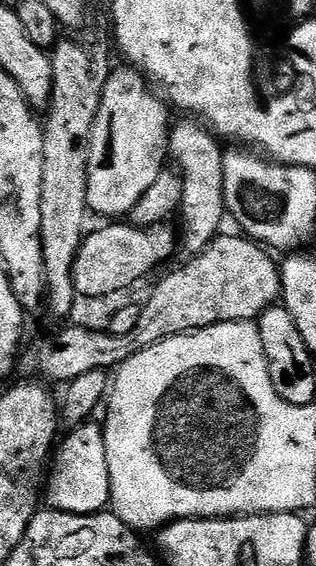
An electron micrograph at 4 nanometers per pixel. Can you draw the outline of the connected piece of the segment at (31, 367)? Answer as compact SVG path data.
M218 234L201 252L195 253L181 268L168 272L152 288L148 301L140 304L138 323L130 334L112 336L107 331L95 332L92 328L64 328L37 344L32 344L23 352L18 360L18 368L25 372L25 377L39 378L41 381L57 380L60 386L67 385L68 381L78 378L78 374L115 370L127 362L134 354L154 346L159 340L167 336L180 336L183 332L196 332L200 328L209 328L215 324L229 324L230 322L252 322L259 318L267 308L273 307L281 299L280 269L277 261L267 256L261 245L255 240L249 240L243 235L224 236Z

